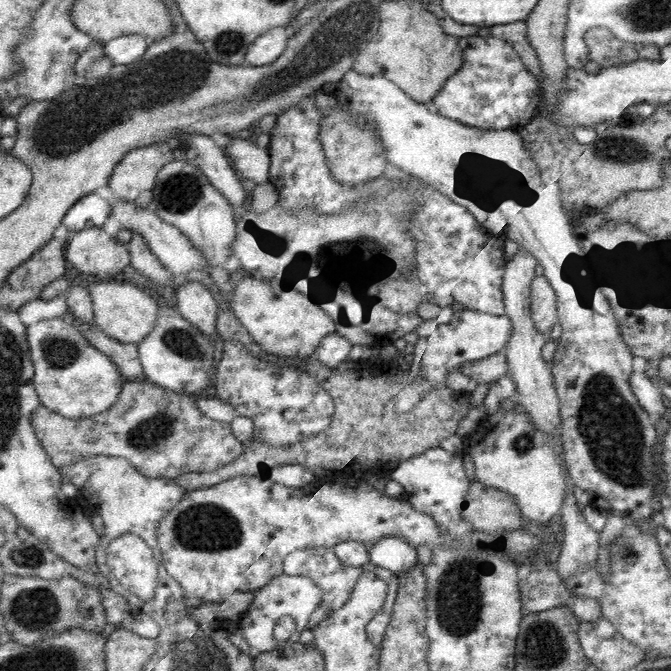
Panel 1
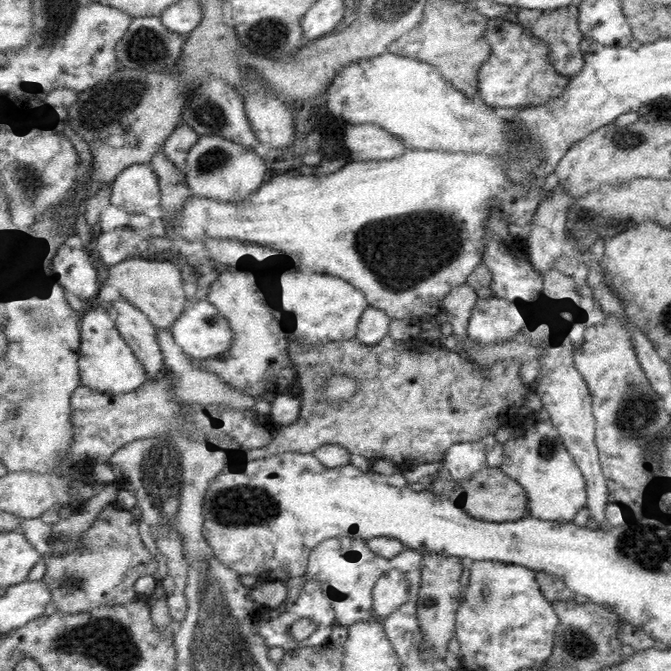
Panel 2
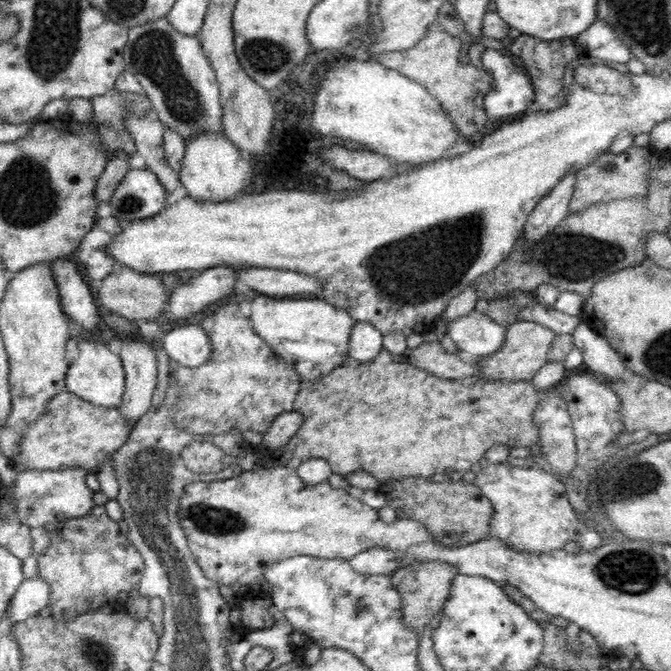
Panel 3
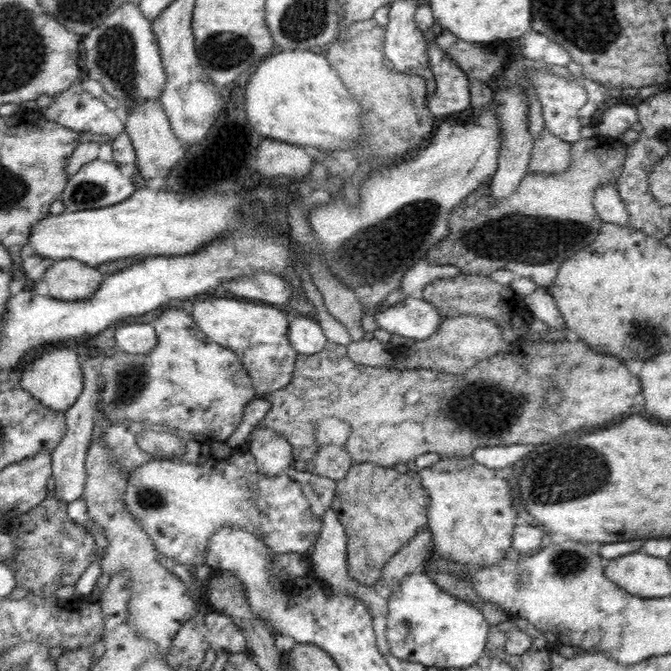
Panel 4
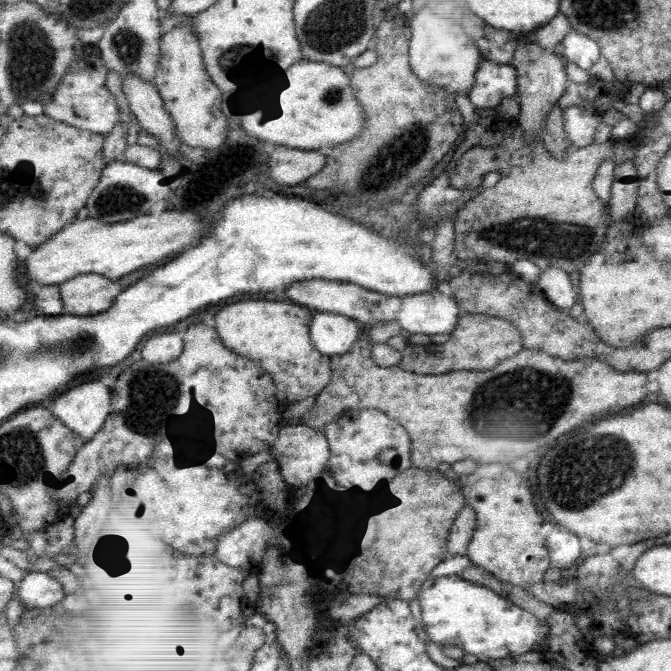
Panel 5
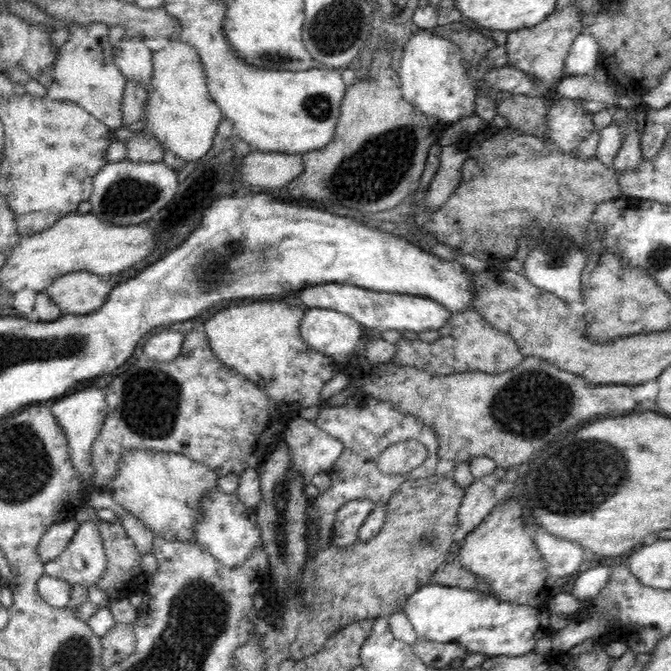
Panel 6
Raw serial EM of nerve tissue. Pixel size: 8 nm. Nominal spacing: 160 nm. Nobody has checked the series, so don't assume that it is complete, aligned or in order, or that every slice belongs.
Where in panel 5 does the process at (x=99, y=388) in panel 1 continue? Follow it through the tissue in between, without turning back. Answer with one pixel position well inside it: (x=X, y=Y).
(x=85, y=408)

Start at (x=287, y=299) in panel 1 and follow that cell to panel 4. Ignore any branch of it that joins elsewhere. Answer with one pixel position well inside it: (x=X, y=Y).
(x=257, y=334)

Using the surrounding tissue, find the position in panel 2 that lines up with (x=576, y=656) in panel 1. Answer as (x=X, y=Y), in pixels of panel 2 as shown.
(x=602, y=649)

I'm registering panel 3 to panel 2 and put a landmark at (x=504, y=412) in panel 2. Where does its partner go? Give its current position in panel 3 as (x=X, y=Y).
(x=485, y=434)

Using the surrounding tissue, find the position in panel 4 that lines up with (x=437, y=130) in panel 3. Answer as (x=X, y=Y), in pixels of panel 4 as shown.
(x=374, y=128)

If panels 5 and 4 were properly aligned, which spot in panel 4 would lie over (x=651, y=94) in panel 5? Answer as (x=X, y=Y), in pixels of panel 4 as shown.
(x=630, y=105)

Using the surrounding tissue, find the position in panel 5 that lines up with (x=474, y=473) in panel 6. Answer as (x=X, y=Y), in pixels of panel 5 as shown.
(x=465, y=471)

